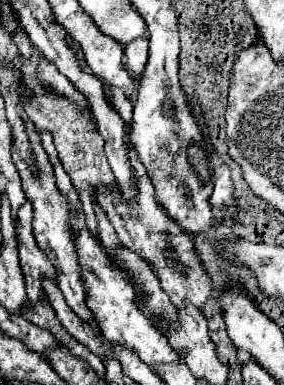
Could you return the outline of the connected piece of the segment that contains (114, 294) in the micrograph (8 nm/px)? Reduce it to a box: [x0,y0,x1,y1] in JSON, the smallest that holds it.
[39,131,179,367]

